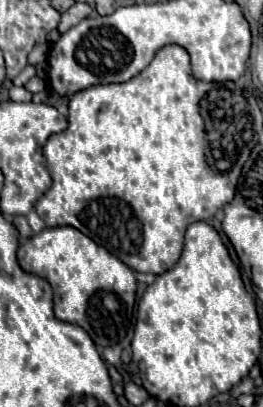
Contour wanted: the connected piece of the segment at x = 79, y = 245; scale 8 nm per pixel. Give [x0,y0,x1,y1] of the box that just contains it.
[17,227,137,347]

